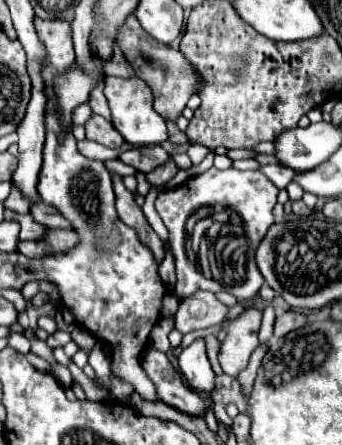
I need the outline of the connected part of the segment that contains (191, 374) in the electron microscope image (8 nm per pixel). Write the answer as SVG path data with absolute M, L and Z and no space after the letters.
M203 337L195 339L187 349L181 351L179 369L185 375L185 379L189 381L191 389L199 389L199 391L207 391L207 393L213 391L215 373L211 371Z

